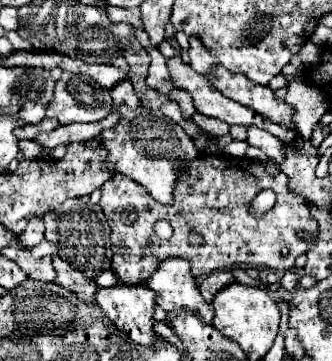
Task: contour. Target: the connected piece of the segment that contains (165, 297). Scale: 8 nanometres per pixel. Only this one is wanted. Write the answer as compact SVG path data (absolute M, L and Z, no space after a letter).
M166 258L158 264L158 270L146 280L148 288L156 294L156 304L166 310L190 310L212 324L214 308L204 302L198 292L196 280L190 274L190 264L182 258Z

